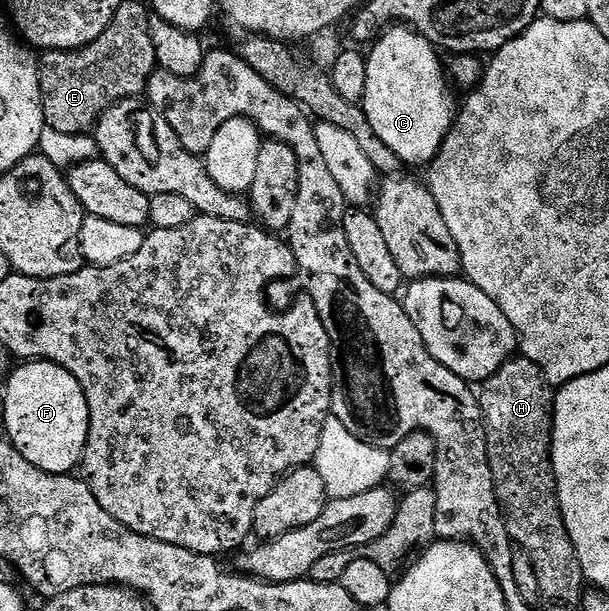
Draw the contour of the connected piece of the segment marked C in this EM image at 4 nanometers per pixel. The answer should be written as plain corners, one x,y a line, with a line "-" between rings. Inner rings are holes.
401,24
387,30
369,47
368,88
360,105
372,132
396,152
399,163
429,167
454,125
456,102
454,106
451,83
438,57
439,51
423,34

